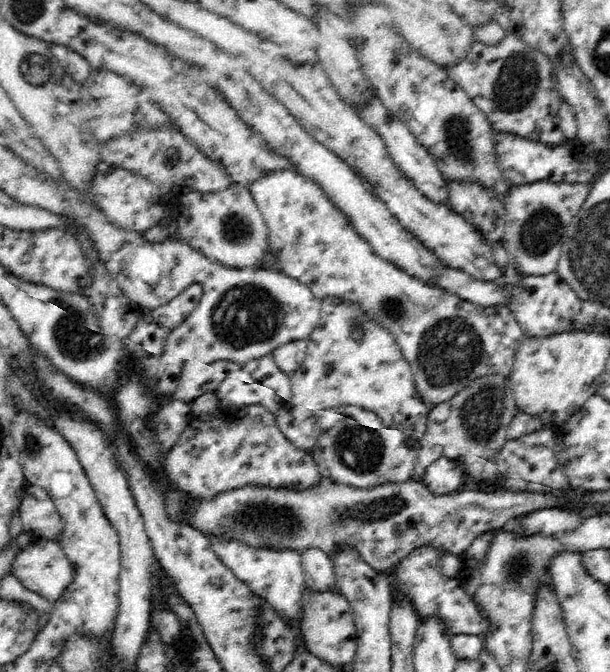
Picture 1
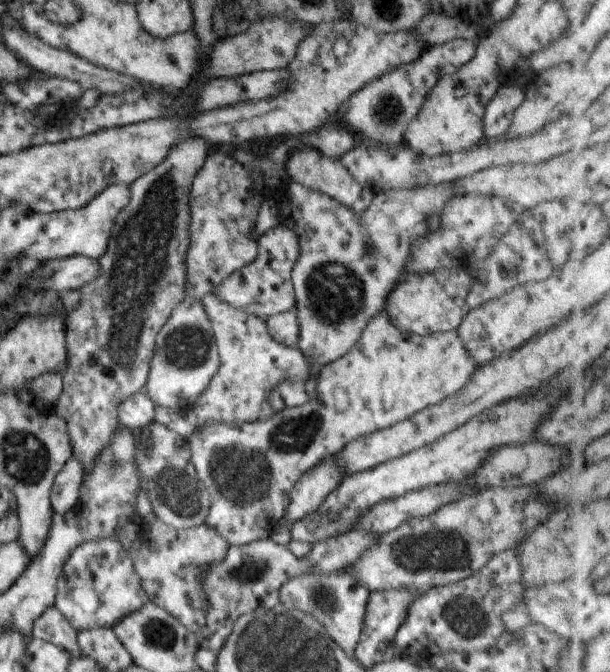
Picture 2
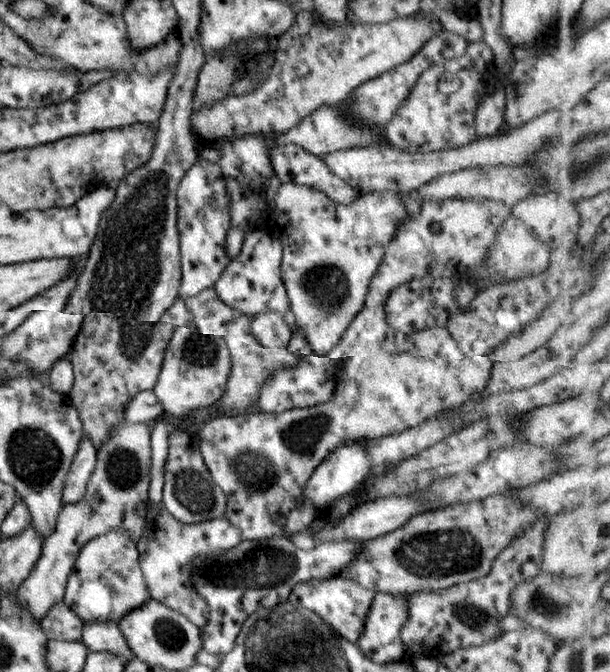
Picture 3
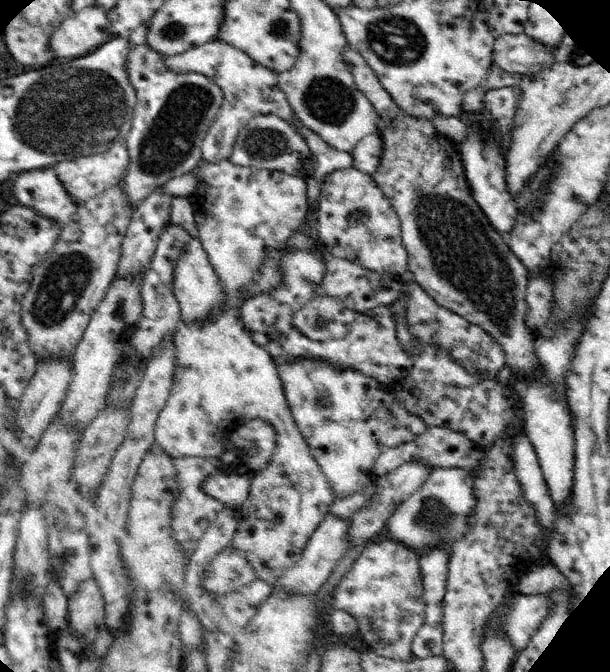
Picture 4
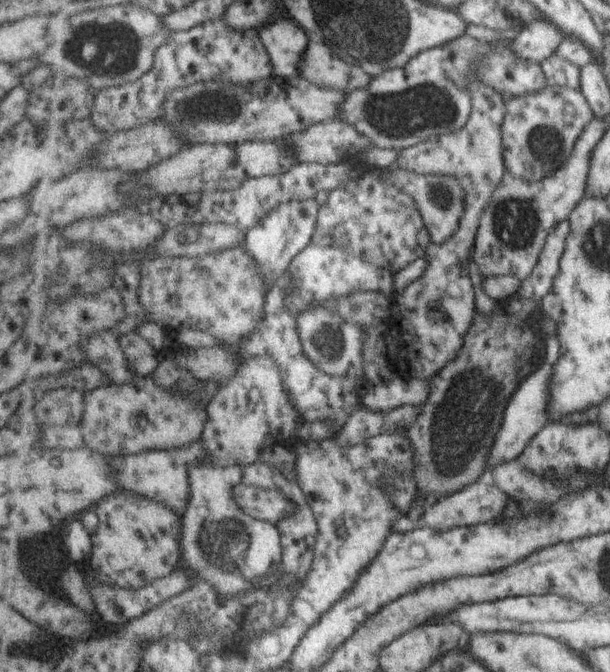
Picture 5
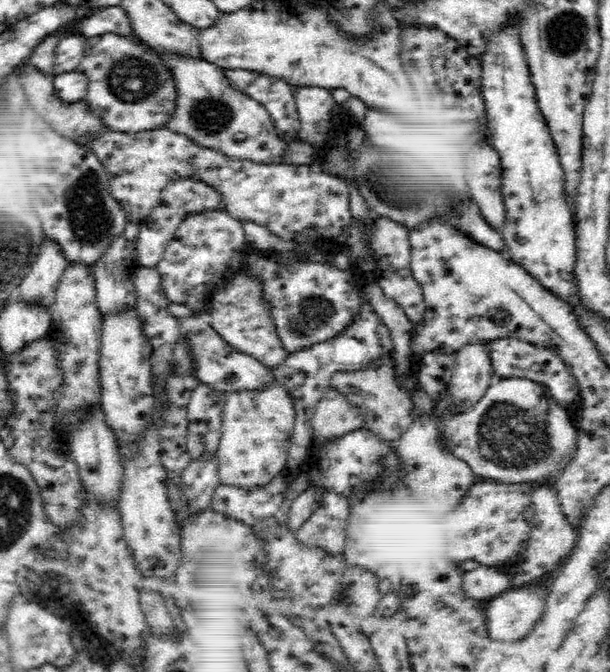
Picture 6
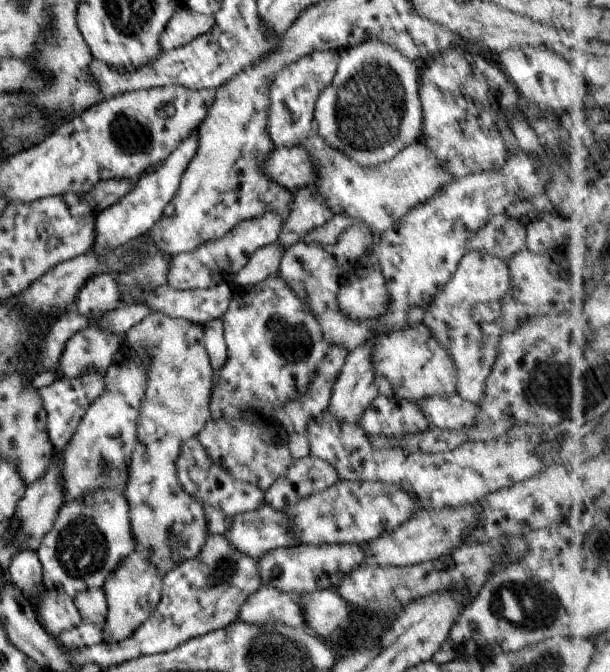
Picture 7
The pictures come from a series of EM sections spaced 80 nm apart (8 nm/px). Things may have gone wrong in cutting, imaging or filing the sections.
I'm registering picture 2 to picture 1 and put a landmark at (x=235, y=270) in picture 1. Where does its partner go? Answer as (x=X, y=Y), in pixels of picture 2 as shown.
(x=382, y=298)

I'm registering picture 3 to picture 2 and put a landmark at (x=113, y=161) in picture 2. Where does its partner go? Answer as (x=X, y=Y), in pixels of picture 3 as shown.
(x=101, y=160)

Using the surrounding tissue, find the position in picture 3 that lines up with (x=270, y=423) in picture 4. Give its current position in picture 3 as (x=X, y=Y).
(x=382, y=306)

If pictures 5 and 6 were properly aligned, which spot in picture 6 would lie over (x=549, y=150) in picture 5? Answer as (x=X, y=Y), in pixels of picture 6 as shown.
(x=139, y=79)

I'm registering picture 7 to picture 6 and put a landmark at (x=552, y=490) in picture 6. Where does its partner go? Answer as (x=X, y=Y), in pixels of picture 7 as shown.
(x=414, y=66)

